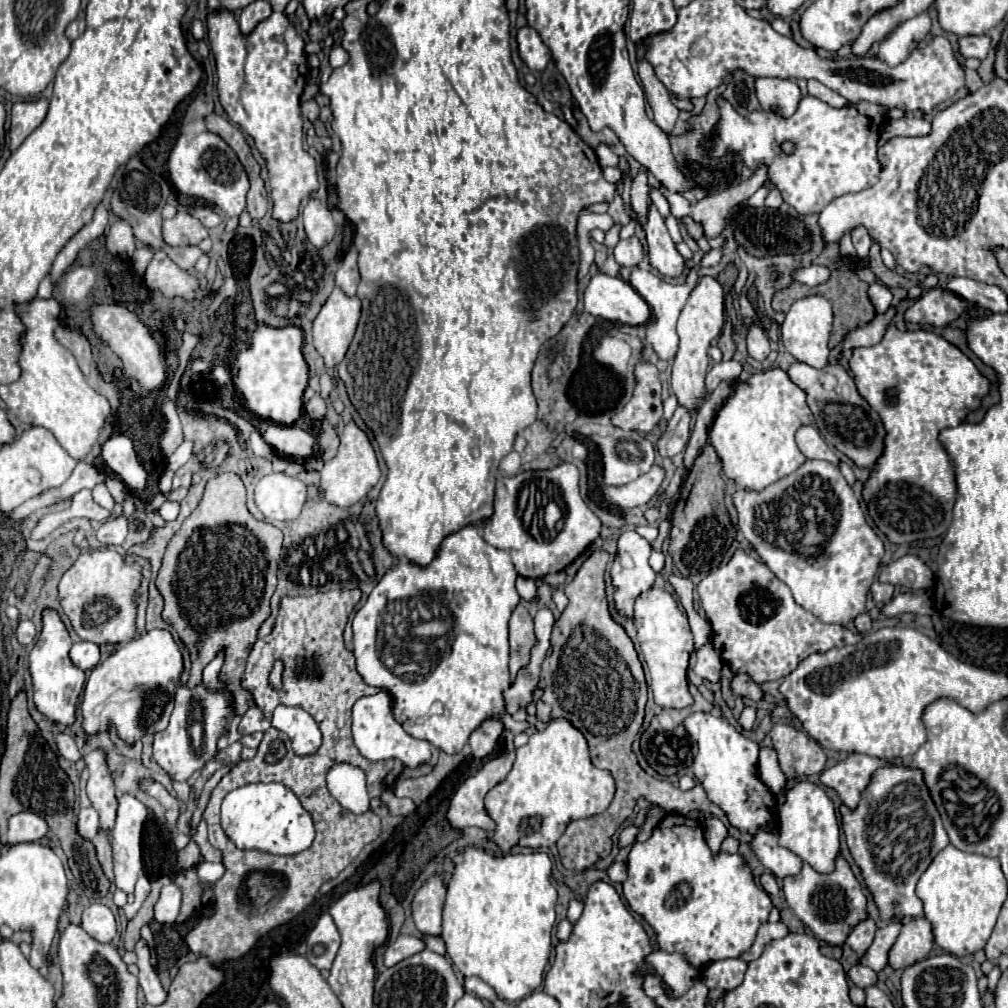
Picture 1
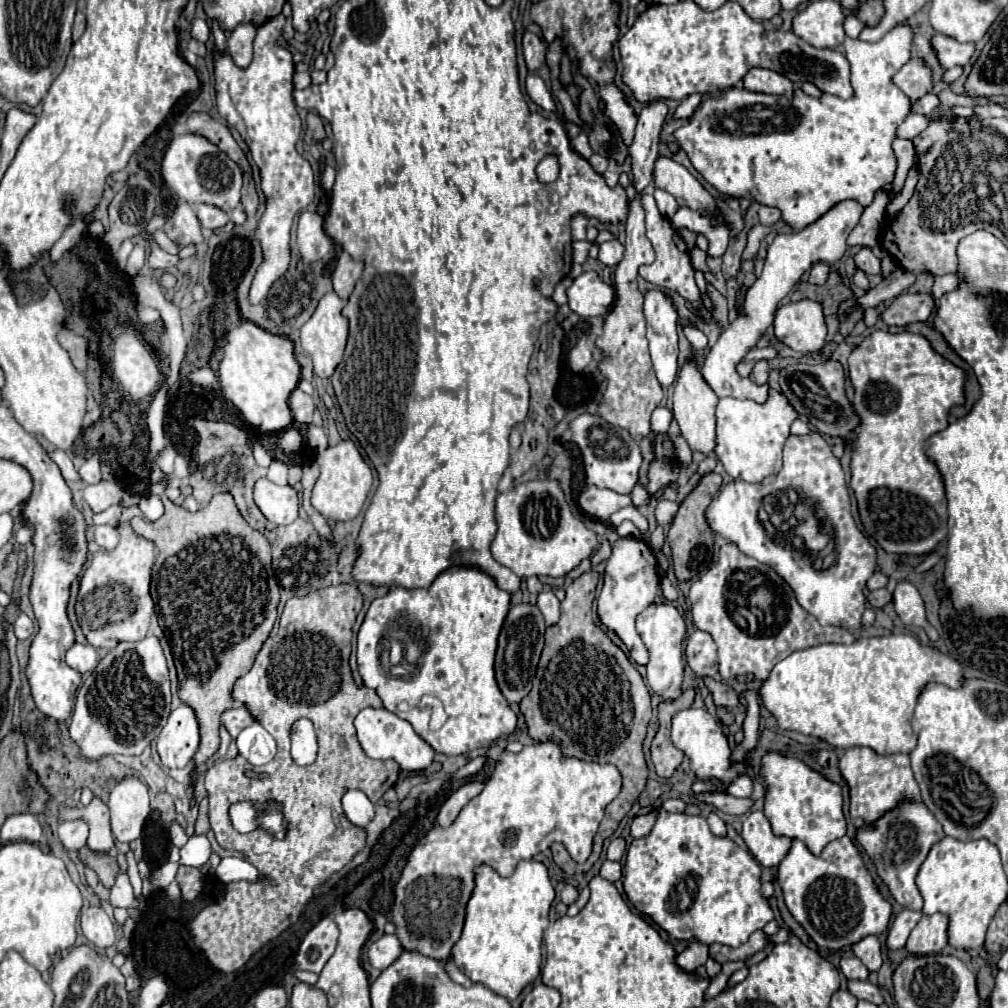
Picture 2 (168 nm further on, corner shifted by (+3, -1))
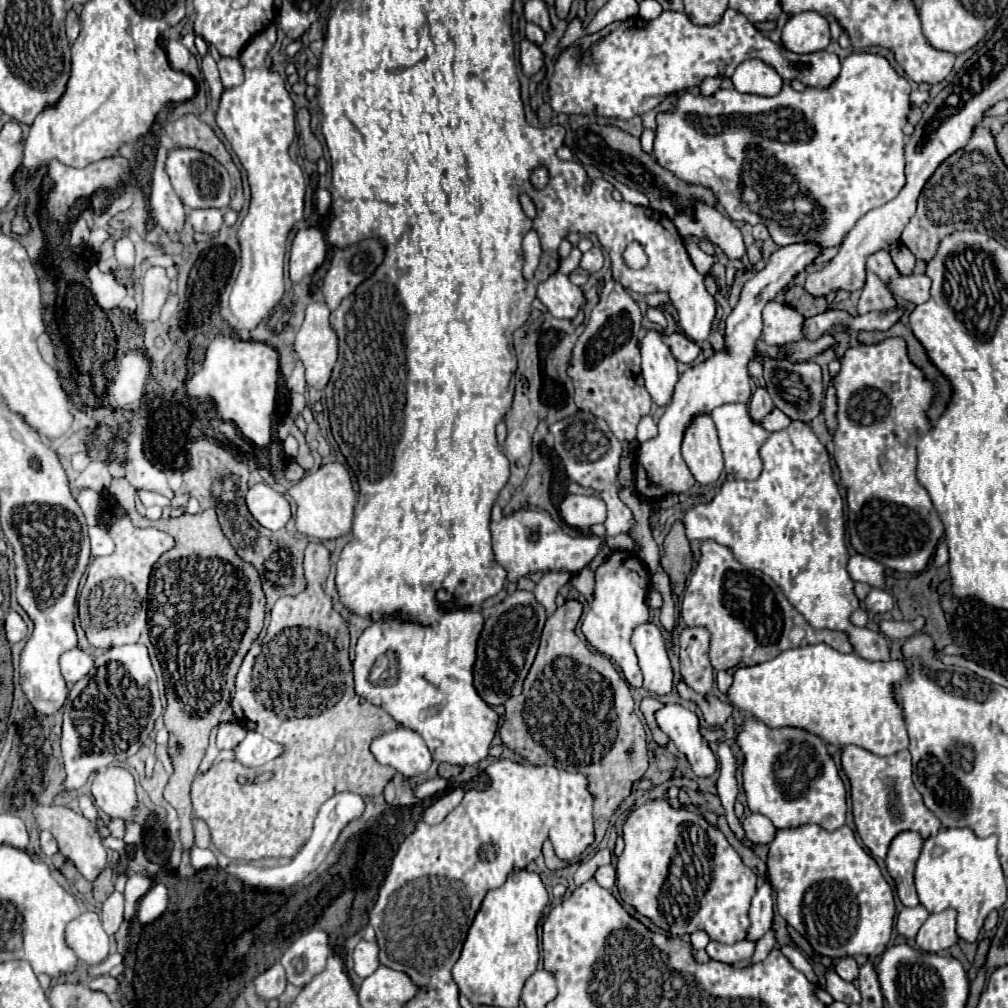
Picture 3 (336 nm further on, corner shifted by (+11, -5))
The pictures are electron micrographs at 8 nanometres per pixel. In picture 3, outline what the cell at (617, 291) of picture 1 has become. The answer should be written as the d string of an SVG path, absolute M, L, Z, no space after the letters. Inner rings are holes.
M559 271L537 287L537 297L557 319L575 319L575 315L587 303L581 287L573 285L567 275Z

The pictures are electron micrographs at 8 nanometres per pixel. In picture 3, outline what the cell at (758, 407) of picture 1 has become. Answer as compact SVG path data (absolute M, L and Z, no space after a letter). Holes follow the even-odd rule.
M731 403L731 405L721 405L711 411L711 417L717 425L719 433L719 443L723 449L723 459L725 459L725 471L727 475L735 479L757 479L763 469L763 459L759 455L759 447L769 439L769 431L765 431L757 421L749 417L749 409L743 403Z

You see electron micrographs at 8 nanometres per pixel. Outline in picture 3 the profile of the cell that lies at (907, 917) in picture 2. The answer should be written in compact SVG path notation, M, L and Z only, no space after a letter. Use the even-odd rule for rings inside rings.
M917 905L917 907L913 907L913 909L907 909L907 907L905 907L905 909L897 915L897 925L895 925L895 929L897 929L897 933L899 933L901 937L913 939L913 937L917 935L919 927L925 923L927 917L929 917L929 913L925 911L923 905Z

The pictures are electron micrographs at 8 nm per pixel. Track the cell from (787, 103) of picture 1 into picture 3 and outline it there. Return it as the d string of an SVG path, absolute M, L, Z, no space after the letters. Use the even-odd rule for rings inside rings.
M749 59L743 61L733 77L733 85L741 93L755 93L755 95L777 95L781 91L781 77L773 67L767 67L759 59Z

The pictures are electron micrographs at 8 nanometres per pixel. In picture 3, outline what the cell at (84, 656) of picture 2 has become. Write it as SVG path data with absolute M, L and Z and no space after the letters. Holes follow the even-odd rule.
M75 647L71 651L65 651L61 655L59 663L61 663L61 673L63 673L65 681L67 683L77 683L93 667L93 657L85 651L81 651L79 647Z

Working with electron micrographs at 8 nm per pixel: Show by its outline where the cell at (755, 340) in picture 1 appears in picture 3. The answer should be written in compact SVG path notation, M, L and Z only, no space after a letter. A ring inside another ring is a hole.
M757 387L757 389L753 391L751 403L749 403L749 413L751 413L753 421L761 421L761 417L763 417L767 411L771 411L771 407L773 407L773 401L771 401L767 389L765 389L765 387Z

